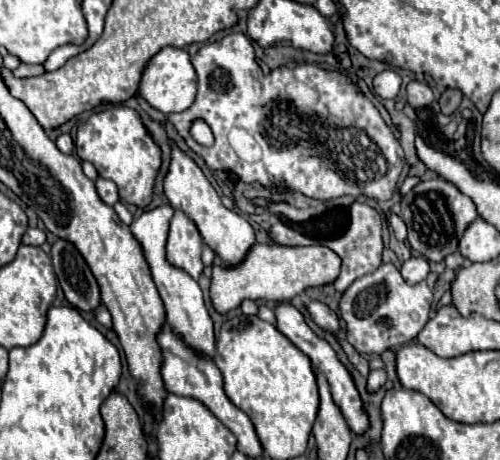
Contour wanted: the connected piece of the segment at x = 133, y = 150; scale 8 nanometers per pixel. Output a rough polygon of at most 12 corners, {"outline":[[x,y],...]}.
{"outline":[[117,105],[79,127],[75,153],[147,207],[161,149],[135,109]]}

